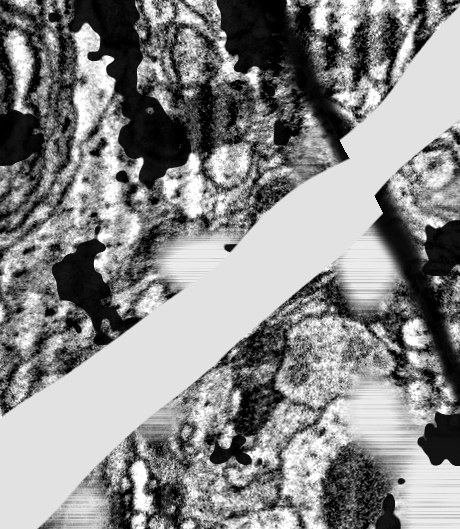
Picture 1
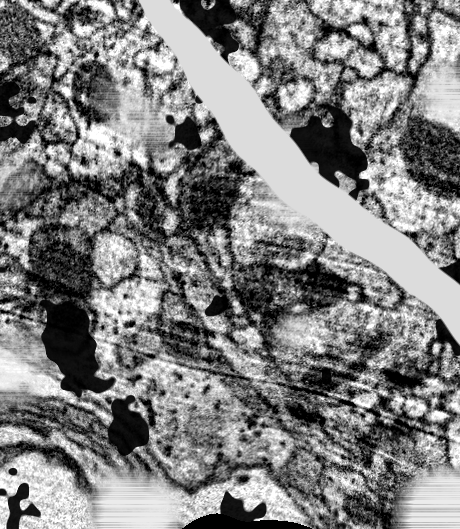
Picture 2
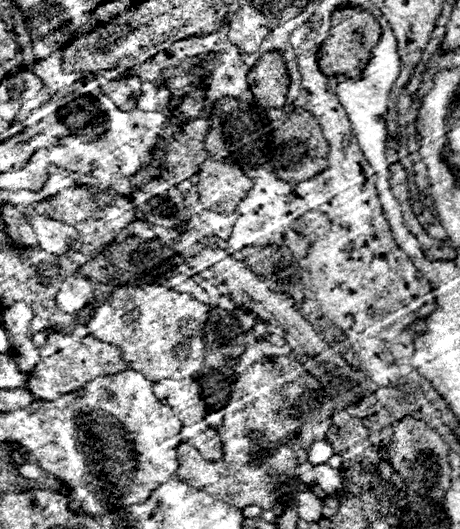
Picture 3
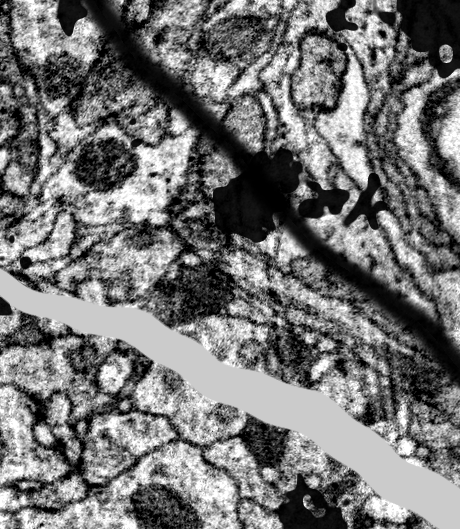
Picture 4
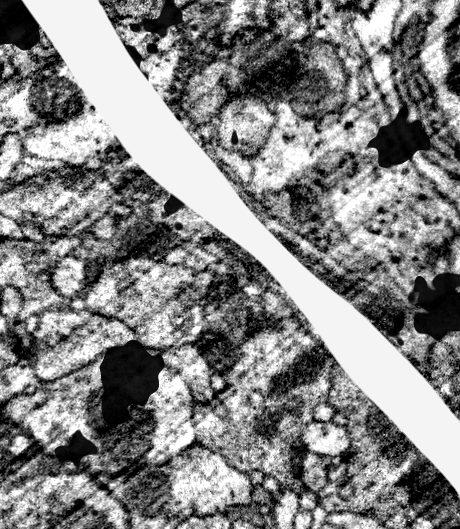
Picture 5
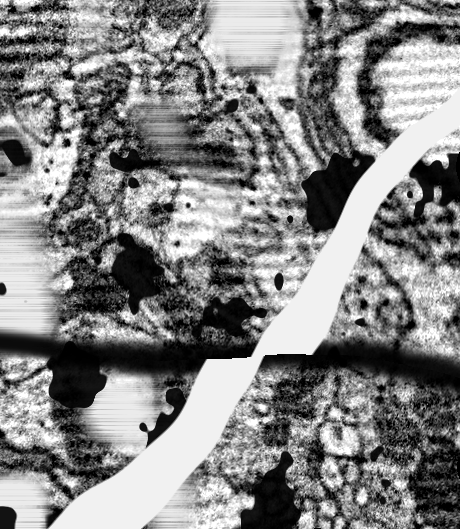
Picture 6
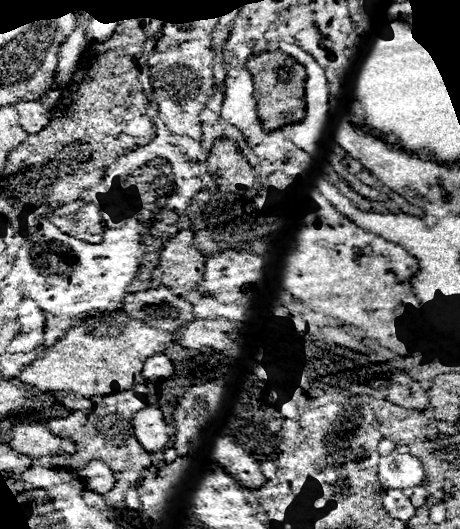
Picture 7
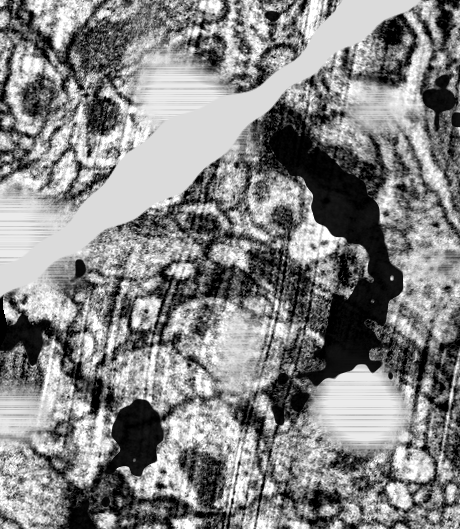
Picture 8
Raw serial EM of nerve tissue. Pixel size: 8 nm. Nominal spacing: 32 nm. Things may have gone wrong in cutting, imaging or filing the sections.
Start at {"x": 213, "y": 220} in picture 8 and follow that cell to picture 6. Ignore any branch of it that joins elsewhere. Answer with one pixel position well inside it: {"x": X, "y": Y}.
{"x": 83, "y": 225}

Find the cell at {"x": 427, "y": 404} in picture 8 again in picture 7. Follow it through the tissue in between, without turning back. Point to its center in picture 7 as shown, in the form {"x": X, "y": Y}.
{"x": 446, "y": 454}

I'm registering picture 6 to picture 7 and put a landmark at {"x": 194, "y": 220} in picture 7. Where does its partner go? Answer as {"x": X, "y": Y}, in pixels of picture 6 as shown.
{"x": 127, "y": 130}

